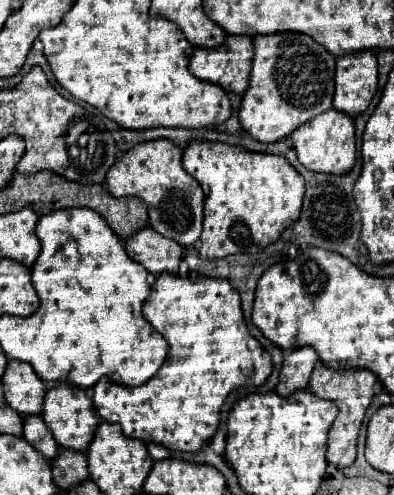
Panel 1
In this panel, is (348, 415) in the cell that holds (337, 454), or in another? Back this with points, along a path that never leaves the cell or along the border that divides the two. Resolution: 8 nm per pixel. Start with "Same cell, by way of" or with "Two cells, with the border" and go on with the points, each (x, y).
Same cell, by way of (339, 432)

